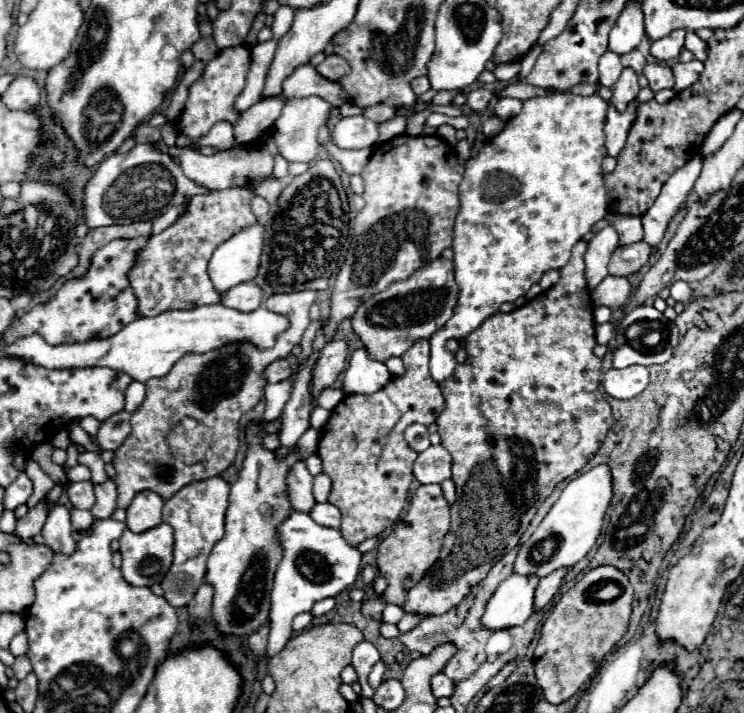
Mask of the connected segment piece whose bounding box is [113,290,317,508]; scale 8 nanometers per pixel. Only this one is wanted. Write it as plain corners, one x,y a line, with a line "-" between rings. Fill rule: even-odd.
303,290
293,294
273,294
269,296
263,306
271,312
283,314
289,318
289,328
277,336
275,346
261,350
255,344
249,344
247,340
225,344
221,348
215,348
213,352
203,352
201,356
183,356
169,376
163,376
161,380
149,380
145,382
145,400
143,404
131,414
131,434
125,438
125,442
115,452
113,466
117,470
115,484
117,484
117,506
127,508
137,492
151,490
159,494
161,498
169,500
175,492
179,492
183,486
205,480
211,476
219,476
225,468
229,468
235,460
235,454
239,450
239,422
245,412
253,410
257,402
263,398
263,388
267,384
265,380
265,368
279,358
287,358
301,342
301,336
305,328
309,326
309,308
315,302
317,292
-
199,414
199,422
213,428
213,444
209,448
209,456
197,464
185,464
183,460
175,458
167,444
167,434
175,426
177,418

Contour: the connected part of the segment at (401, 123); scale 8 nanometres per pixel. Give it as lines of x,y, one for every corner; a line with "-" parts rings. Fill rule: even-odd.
411,114
409,116
395,116
393,120
383,122
379,126
379,134
381,134
379,136
379,142
387,142
387,140
391,140
395,136
401,136
405,132
405,126
407,126
409,118
411,118

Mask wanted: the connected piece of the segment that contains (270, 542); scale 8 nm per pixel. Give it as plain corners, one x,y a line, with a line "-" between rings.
279,420
265,424
265,428
257,424
247,428
249,452
245,456
239,480
231,486
225,516
225,536
213,546
207,560
205,582
213,586
211,618
221,636
247,638
267,622
273,574
281,560
277,528
291,514
285,474
293,462
305,460
316,451
320,438
320,431
310,427
298,440
296,451
283,460
277,460
273,452
265,450
261,440
255,436
261,432
279,432

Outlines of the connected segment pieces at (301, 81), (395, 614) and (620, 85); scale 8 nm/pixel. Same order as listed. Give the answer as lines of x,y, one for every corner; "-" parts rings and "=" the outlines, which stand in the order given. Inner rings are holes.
311,64
297,66
283,82
283,94
287,98
303,98
303,96
323,96
323,100
333,106
341,106
347,98
343,88
337,82
331,82
315,72
=
387,604
383,614
381,614
381,622
389,622
389,624
397,624
403,618
403,610
397,604
=
623,78
613,88
613,100
611,100
611,104
617,108
617,112
625,112
627,104
637,96
637,92
639,92
637,80
635,78

